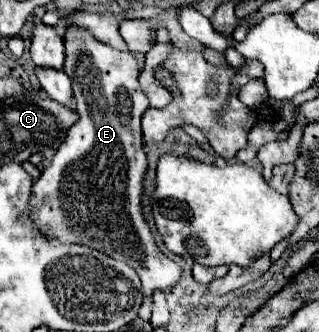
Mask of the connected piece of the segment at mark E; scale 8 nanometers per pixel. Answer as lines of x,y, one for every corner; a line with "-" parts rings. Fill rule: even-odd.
76,23
66,27
64,47
64,73
72,81
80,119
32,187
36,223
48,237
80,243
128,263
142,281
144,299
156,291
166,293
180,281
182,269
158,249
142,211
148,161
142,149
140,117
148,109
148,99
138,85
136,59
96,41

